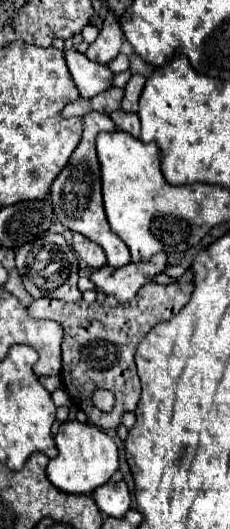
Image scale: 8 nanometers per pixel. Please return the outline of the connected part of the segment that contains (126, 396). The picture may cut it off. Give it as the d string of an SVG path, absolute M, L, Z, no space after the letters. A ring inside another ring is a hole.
M149 282L149 284L145 284L137 292L135 298L131 298L127 302L117 302L111 296L107 296L103 304L99 304L99 302L87 304L85 300L75 302L75 304L67 304L63 300L39 298L39 300L33 300L33 304L27 308L31 318L57 320L63 326L65 338L63 338L63 370L61 370L61 380L63 380L63 386L67 388L73 404L87 414L87 418L89 418L89 422L93 426L99 426L99 428L105 428L105 430L107 428L117 428L121 424L121 412L137 408L137 402L139 402L139 396L141 396L141 384L139 384L139 376L137 376L135 362L133 362L135 350L137 350L139 342L147 336L147 332L155 324L171 320L187 304L187 298L191 296L191 292L193 292L193 284L191 282L187 282L187 284L167 284L167 286ZM99 388L107 388L107 390L111 390L115 394L115 408L113 408L113 412L101 412L93 404L93 392L99 390Z

